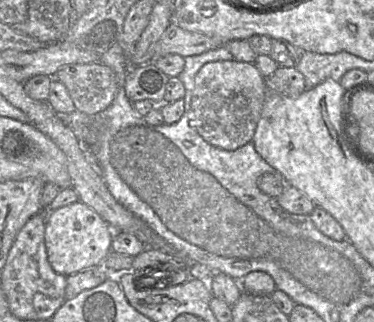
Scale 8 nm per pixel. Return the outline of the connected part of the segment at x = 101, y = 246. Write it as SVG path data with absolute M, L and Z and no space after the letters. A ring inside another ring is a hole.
M80 200L50 211L45 226L44 244L48 262L54 272L68 277L82 270L101 266L112 251L114 232L91 208Z

